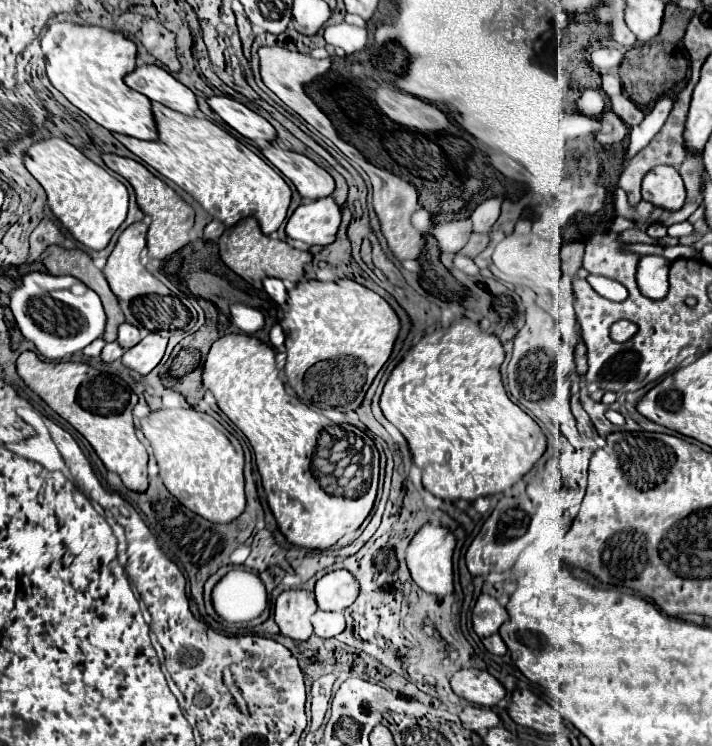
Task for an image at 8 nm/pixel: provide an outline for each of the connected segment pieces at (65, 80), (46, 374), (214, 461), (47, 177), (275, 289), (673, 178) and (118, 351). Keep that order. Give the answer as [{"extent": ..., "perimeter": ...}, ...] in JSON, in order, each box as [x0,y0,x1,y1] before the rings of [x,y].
[{"extent":[42,22,156,140],"perimeter":[[[54,22],[42,38],[42,52],[46,56],[46,74],[54,88],[58,88],[78,110],[90,116],[96,124],[104,126],[110,132],[126,134],[140,140],[156,140],[156,124],[150,110],[150,100],[144,94],[130,90],[124,84],[124,76],[136,68],[136,44],[124,34],[102,28],[102,26],[82,26],[74,22]]]},{"extent":[16,352,148,492],"perimeter":[[[22,352],[16,366],[26,386],[90,442],[104,466],[110,472],[116,472],[126,488],[146,492],[148,452],[136,438],[132,422],[132,408],[136,406],[138,396],[122,378],[96,370],[84,362],[44,362],[34,352]]]},{"extent":[140,408,244,524],"perimeter":[[[194,408],[158,410],[142,418],[140,428],[152,442],[166,488],[180,504],[215,524],[228,524],[244,512],[244,452],[220,422]]]},{"extent":[24,138,128,250],"perimeter":[[[62,138],[34,142],[24,156],[24,166],[46,190],[50,210],[74,240],[90,250],[102,250],[108,246],[112,234],[124,222],[128,212],[128,190],[120,180],[96,166]]]},{"extent":[262,278,286,304],"perimeter":[[[264,278],[262,284],[264,284],[266,294],[268,294],[276,304],[284,304],[284,302],[286,302],[286,288],[284,288],[282,280],[278,280],[278,278]]]},{"extent":[642,166,686,212],"perimeter":[[[656,166],[642,180],[642,198],[668,212],[680,210],[686,202],[682,176],[674,166]]]},{"extent":[100,342,124,362],"perimeter":[[[110,342],[110,344],[106,344],[106,346],[104,346],[104,350],[102,350],[100,358],[102,358],[104,362],[114,362],[114,360],[122,358],[122,354],[124,354],[122,346],[120,346],[118,342]]]}]

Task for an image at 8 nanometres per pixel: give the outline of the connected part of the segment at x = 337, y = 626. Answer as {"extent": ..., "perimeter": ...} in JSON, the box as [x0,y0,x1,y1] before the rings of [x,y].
{"extent":[312,610,344,638],"perimeter":[[[318,610],[312,618],[312,626],[314,626],[314,634],[322,638],[332,638],[344,630],[344,614],[342,612],[332,614],[332,612]]]}

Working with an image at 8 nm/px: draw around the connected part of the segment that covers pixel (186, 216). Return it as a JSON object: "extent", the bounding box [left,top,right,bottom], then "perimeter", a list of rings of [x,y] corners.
{"extent":[102,154,194,258],"perimeter":[[[104,154],[102,160],[110,170],[118,172],[120,176],[124,176],[132,184],[140,210],[152,218],[152,224],[150,224],[148,234],[146,234],[148,256],[150,258],[168,258],[170,254],[174,254],[176,250],[186,246],[188,240],[190,240],[188,232],[194,224],[192,206],[186,204],[170,186],[162,184],[162,180],[158,176],[154,176],[150,170],[146,170],[140,162],[134,162],[130,158],[122,158],[122,156],[116,156],[116,154]]]}

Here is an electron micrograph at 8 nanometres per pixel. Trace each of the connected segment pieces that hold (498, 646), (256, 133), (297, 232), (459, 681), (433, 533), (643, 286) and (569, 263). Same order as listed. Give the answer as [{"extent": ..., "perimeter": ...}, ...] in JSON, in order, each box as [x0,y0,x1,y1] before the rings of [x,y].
[{"extent":[482,634,508,656],"perimeter":[[[492,634],[492,636],[484,638],[484,640],[482,640],[482,644],[486,646],[486,650],[490,650],[492,654],[498,654],[498,656],[504,656],[504,654],[508,652],[508,648],[506,648],[504,640],[500,638],[500,634]]]},{"extent":[208,96,276,142],"perimeter":[[[212,96],[208,98],[208,106],[244,138],[266,142],[272,142],[276,138],[276,130],[272,128],[272,124],[238,100],[232,100],[228,96]]]},{"extent":[286,196,340,246],"perimeter":[[[326,196],[310,204],[300,204],[286,224],[286,236],[308,246],[326,246],[334,242],[338,226],[340,208],[330,196]]]},{"extent":[450,668,506,706],"perimeter":[[[476,668],[458,670],[450,678],[450,686],[460,698],[478,706],[496,706],[506,696],[506,688],[490,672]]]},{"extent":[406,524,456,598],"perimeter":[[[426,524],[414,536],[414,542],[410,542],[410,550],[408,550],[406,562],[408,562],[408,568],[410,568],[410,574],[412,574],[414,582],[424,592],[440,596],[440,598],[454,592],[454,562],[452,562],[454,548],[456,548],[456,536],[444,526]]]},{"extent":[638,256,670,300],"perimeter":[[[642,256],[638,262],[638,288],[644,296],[660,300],[668,292],[670,262],[662,256]]]},{"extent":[560,242,584,274],"perimeter":[[[570,242],[560,248],[560,258],[562,258],[562,272],[566,274],[576,274],[578,268],[582,266],[582,256],[584,256],[584,244],[580,242]]]}]

